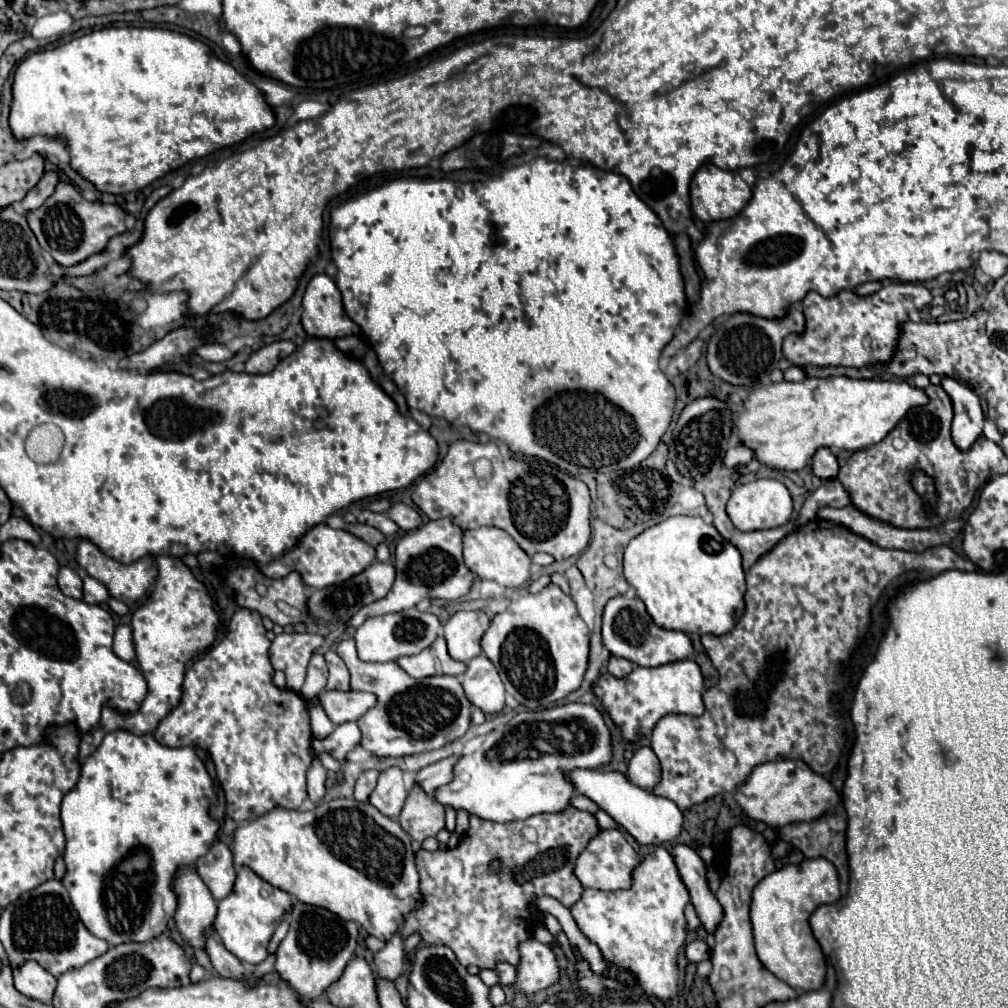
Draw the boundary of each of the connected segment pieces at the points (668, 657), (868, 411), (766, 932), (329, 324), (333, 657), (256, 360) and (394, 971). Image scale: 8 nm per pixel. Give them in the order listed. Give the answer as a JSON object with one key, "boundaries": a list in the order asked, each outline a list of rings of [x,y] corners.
{"boundaries":[[[[612,598],[604,608],[604,622],[602,622],[602,640],[604,646],[610,650],[612,656],[620,656],[630,660],[636,666],[662,666],[670,662],[686,660],[694,654],[694,646],[690,636],[684,632],[672,632],[656,626],[648,616],[644,602],[640,598]]],[[[832,376],[832,378],[804,378],[802,382],[782,380],[778,384],[756,388],[748,394],[746,412],[736,420],[736,428],[738,428],[738,438],[756,452],[756,458],[760,462],[780,470],[800,470],[810,462],[812,454],[822,446],[854,452],[878,444],[906,416],[910,408],[924,404],[928,404],[926,392],[900,378],[858,380],[848,376]]],[[[806,858],[800,864],[788,864],[764,876],[750,904],[750,920],[760,962],[782,982],[796,990],[818,990],[824,984],[826,960],[818,940],[814,938],[808,918],[820,904],[832,904],[840,898],[838,872],[824,858]]],[[[316,274],[304,292],[302,326],[308,336],[328,340],[360,334],[360,326],[344,314],[336,282],[326,274]]],[[[328,650],[324,654],[326,658],[326,664],[328,664],[328,690],[348,690],[348,682],[350,682],[350,674],[348,674],[348,668],[344,664],[344,660],[334,652],[334,650]]],[[[278,340],[268,346],[262,346],[246,360],[246,372],[248,374],[268,374],[272,368],[288,354],[296,350],[296,344],[292,340]]],[[[396,934],[380,952],[374,954],[374,966],[380,978],[396,982],[404,968],[404,950],[402,950],[402,938]]]]}

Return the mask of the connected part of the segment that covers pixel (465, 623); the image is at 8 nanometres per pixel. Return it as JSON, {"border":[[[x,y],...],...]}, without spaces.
{"border":[[[456,612],[446,624],[444,624],[444,638],[448,642],[448,652],[454,660],[470,662],[476,658],[482,648],[480,640],[484,632],[488,630],[490,620],[484,612]]]}

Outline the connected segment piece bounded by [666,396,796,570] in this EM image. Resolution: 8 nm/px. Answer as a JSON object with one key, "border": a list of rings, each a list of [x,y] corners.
{"border":[[[708,396],[708,398],[698,398],[694,402],[690,402],[682,410],[682,414],[680,414],[680,418],[676,422],[666,466],[668,466],[668,474],[670,474],[670,478],[674,482],[684,484],[684,486],[694,486],[698,492],[704,494],[706,506],[714,516],[714,528],[730,544],[734,544],[740,550],[742,566],[744,566],[744,570],[748,570],[758,558],[768,554],[796,526],[794,524],[784,524],[780,528],[762,530],[762,532],[740,532],[730,522],[730,518],[726,514],[726,500],[730,498],[734,484],[740,480],[740,472],[736,468],[726,468],[724,466],[724,454],[726,454],[726,446],[728,446],[728,440],[730,440],[730,430],[728,430],[726,422],[730,422],[730,420],[732,420],[732,414],[728,410],[728,402],[724,402],[724,400]]]}

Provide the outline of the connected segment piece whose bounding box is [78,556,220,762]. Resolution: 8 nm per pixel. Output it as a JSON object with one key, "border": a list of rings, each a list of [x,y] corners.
{"border":[[[156,556],[156,562],[158,562],[156,586],[152,594],[146,598],[146,602],[132,614],[136,660],[148,682],[148,694],[140,710],[132,716],[120,716],[114,710],[104,708],[100,722],[102,726],[94,732],[84,734],[80,740],[78,762],[84,762],[98,748],[102,740],[102,730],[112,732],[124,726],[136,734],[152,734],[156,730],[156,724],[180,702],[186,664],[200,656],[202,652],[206,652],[216,640],[220,618],[206,586],[200,580],[196,580],[196,576],[180,558]]]}

